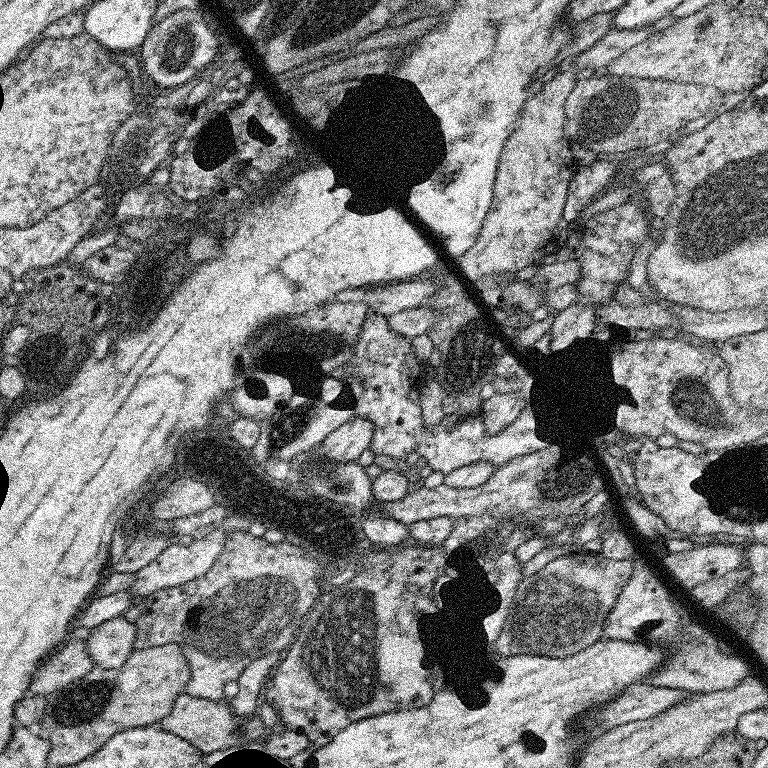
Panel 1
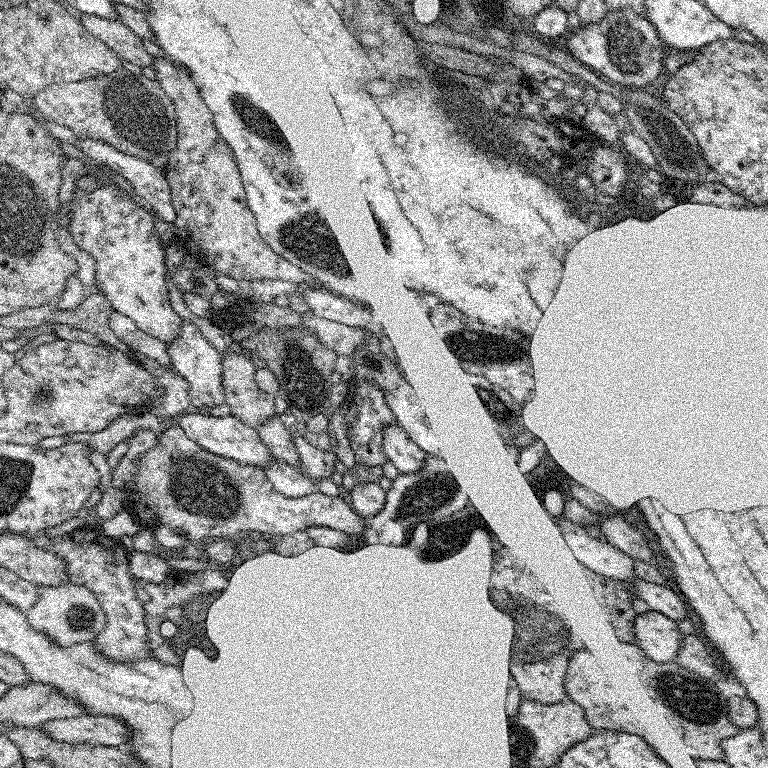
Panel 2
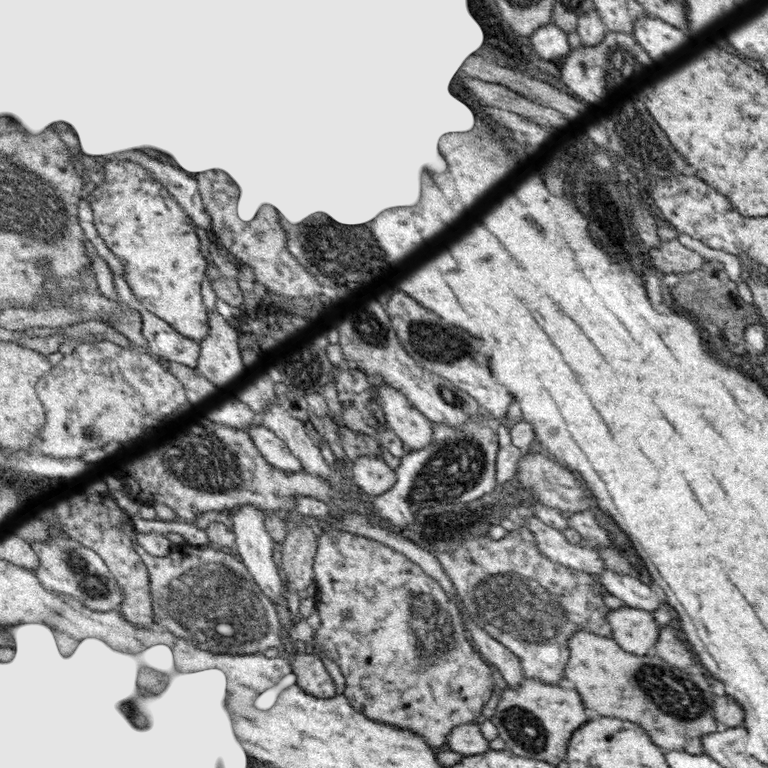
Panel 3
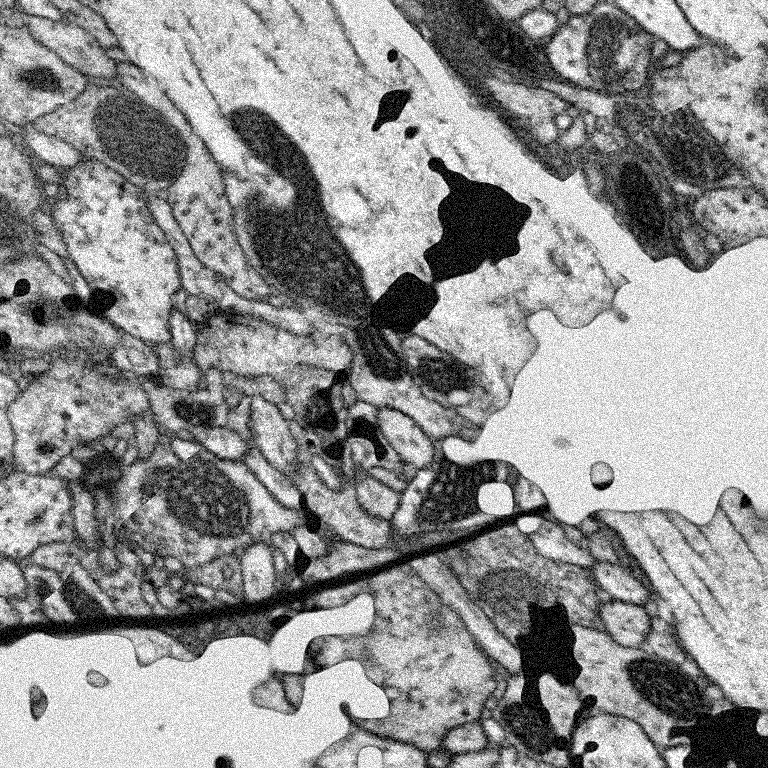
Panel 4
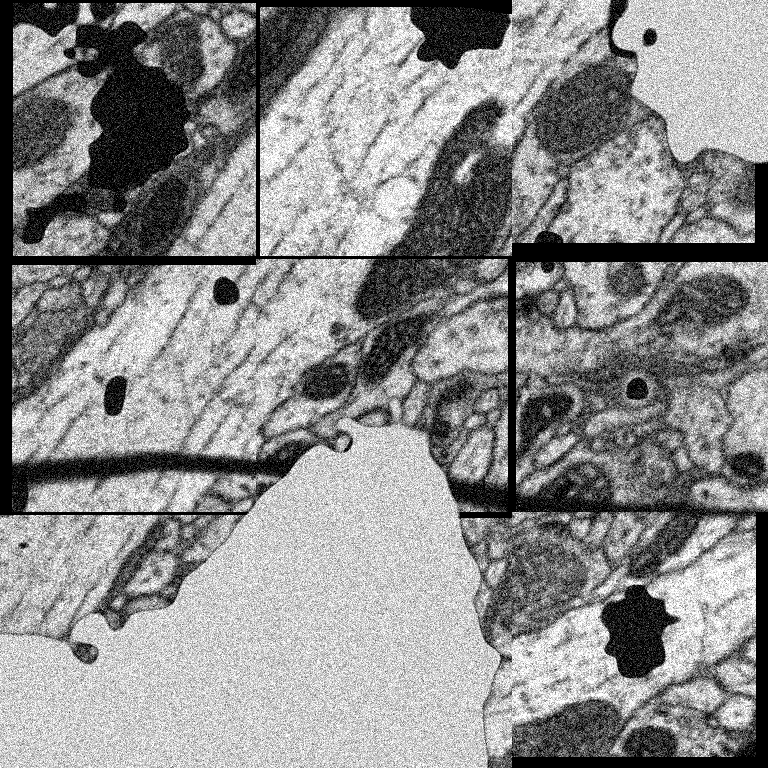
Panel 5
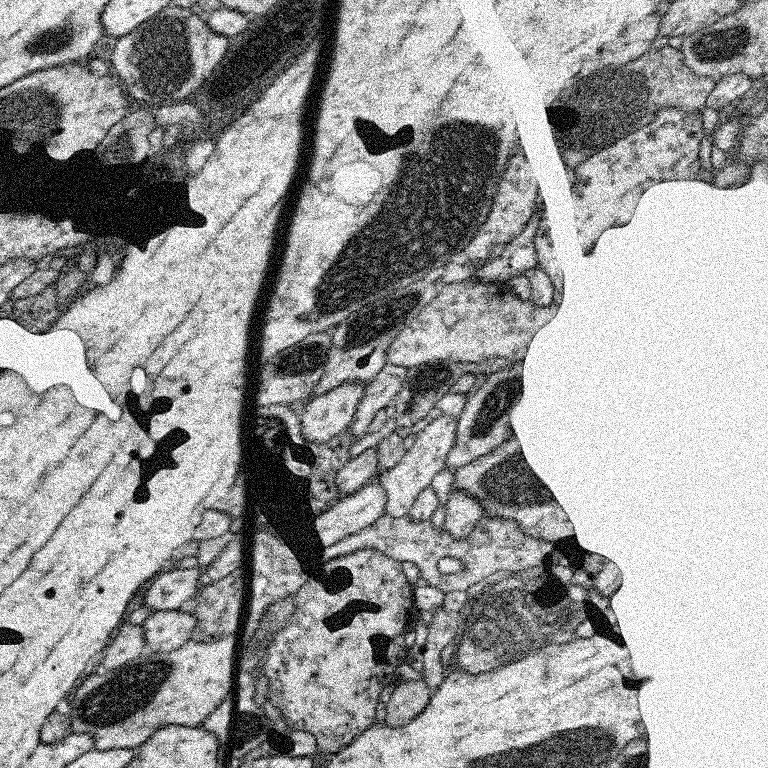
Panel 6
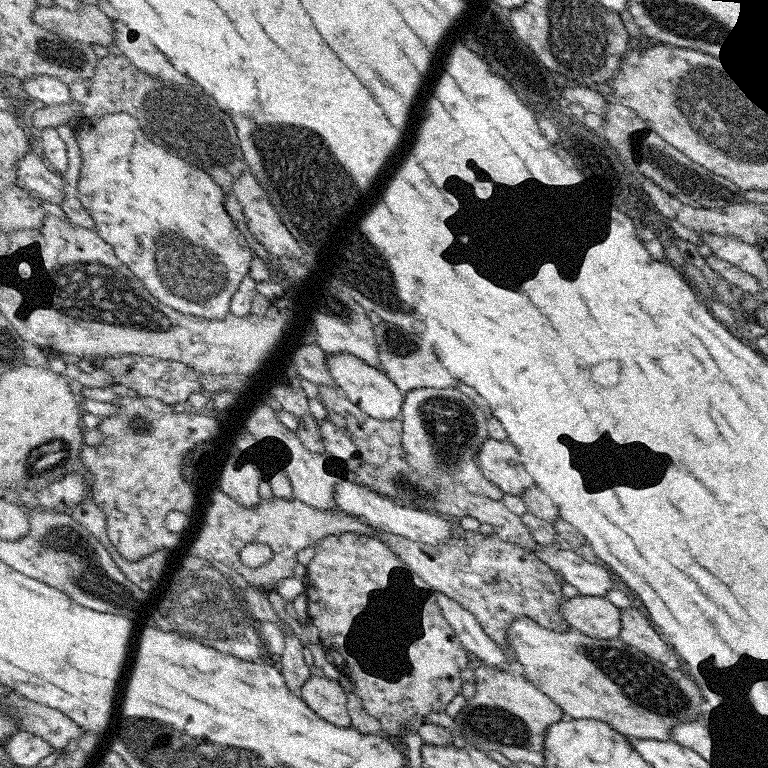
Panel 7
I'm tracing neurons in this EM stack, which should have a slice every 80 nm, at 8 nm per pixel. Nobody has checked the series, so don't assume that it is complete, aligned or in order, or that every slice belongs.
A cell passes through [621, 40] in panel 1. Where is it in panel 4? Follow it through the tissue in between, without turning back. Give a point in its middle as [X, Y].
[82, 50]

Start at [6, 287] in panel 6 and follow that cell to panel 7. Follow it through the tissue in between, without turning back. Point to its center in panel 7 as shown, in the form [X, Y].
[747, 257]

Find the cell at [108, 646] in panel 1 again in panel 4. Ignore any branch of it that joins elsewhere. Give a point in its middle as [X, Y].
[627, 625]

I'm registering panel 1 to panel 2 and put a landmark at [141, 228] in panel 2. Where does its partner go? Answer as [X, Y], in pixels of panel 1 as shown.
[592, 226]

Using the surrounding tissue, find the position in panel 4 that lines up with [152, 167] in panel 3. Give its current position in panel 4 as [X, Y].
[123, 184]

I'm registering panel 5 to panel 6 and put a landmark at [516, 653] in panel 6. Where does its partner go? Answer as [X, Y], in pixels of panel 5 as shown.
[535, 617]

